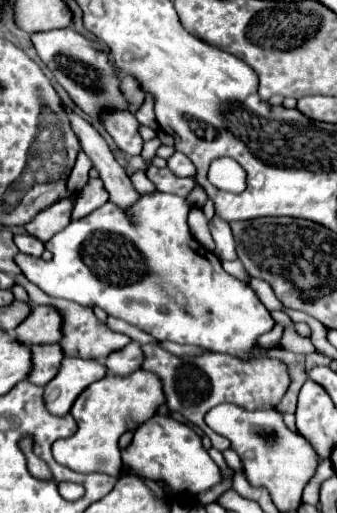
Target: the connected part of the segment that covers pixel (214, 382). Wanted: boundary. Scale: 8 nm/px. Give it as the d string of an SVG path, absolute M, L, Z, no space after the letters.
M157 343L155 345L145 345L143 347L143 365L141 369L155 373L161 379L163 393L165 393L165 403L171 411L181 413L187 421L203 429L203 433L209 435L211 445L219 451L225 451L229 447L227 439L213 433L203 417L205 413L221 403L233 403L239 405L247 411L257 411L257 409L275 409L279 401L283 399L285 391L289 389L291 377L289 369L283 361L279 359L251 359L251 361L237 361L237 357L229 357L223 353L209 353L203 357L193 357L193 359L179 359L167 351L163 351Z

